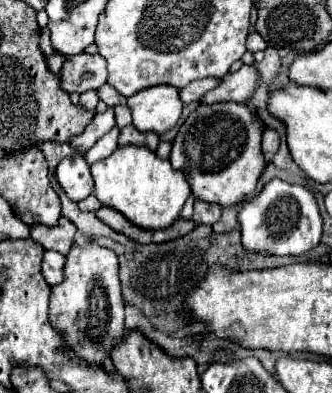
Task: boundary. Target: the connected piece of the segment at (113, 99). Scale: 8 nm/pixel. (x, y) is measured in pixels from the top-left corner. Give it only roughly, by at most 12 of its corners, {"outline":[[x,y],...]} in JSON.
{"outline":[[108,83],[98,89],[108,107],[126,103],[126,97],[118,95]]}

